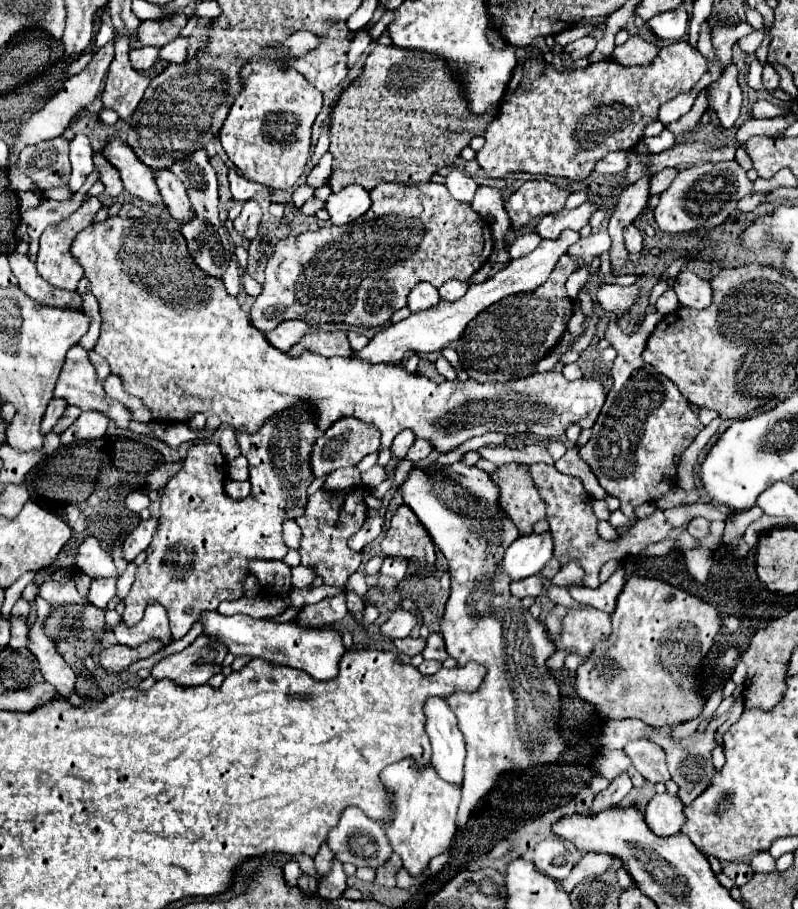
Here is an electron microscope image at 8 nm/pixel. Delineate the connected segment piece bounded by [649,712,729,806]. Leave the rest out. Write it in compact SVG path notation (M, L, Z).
M729 712L716 720L712 719L705 732L693 732L691 736L681 738L681 740L675 740L671 732L653 732L649 736L649 740L657 742L665 750L671 780L679 786L679 798L681 798L681 802L685 806L689 806L699 794L703 794L709 788L709 784L711 784L711 780L715 776L715 768L713 768L713 762L711 762L711 752L717 746L715 744L715 730L728 719L728 715Z

